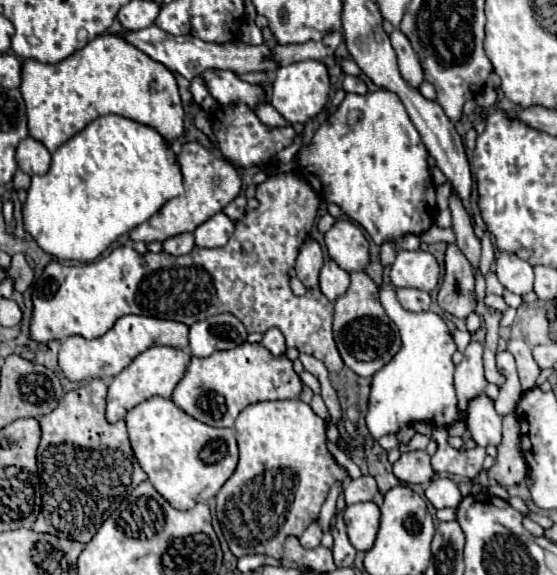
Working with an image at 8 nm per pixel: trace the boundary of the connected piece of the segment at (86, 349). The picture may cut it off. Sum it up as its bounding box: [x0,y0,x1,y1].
[60,316,188,382]

